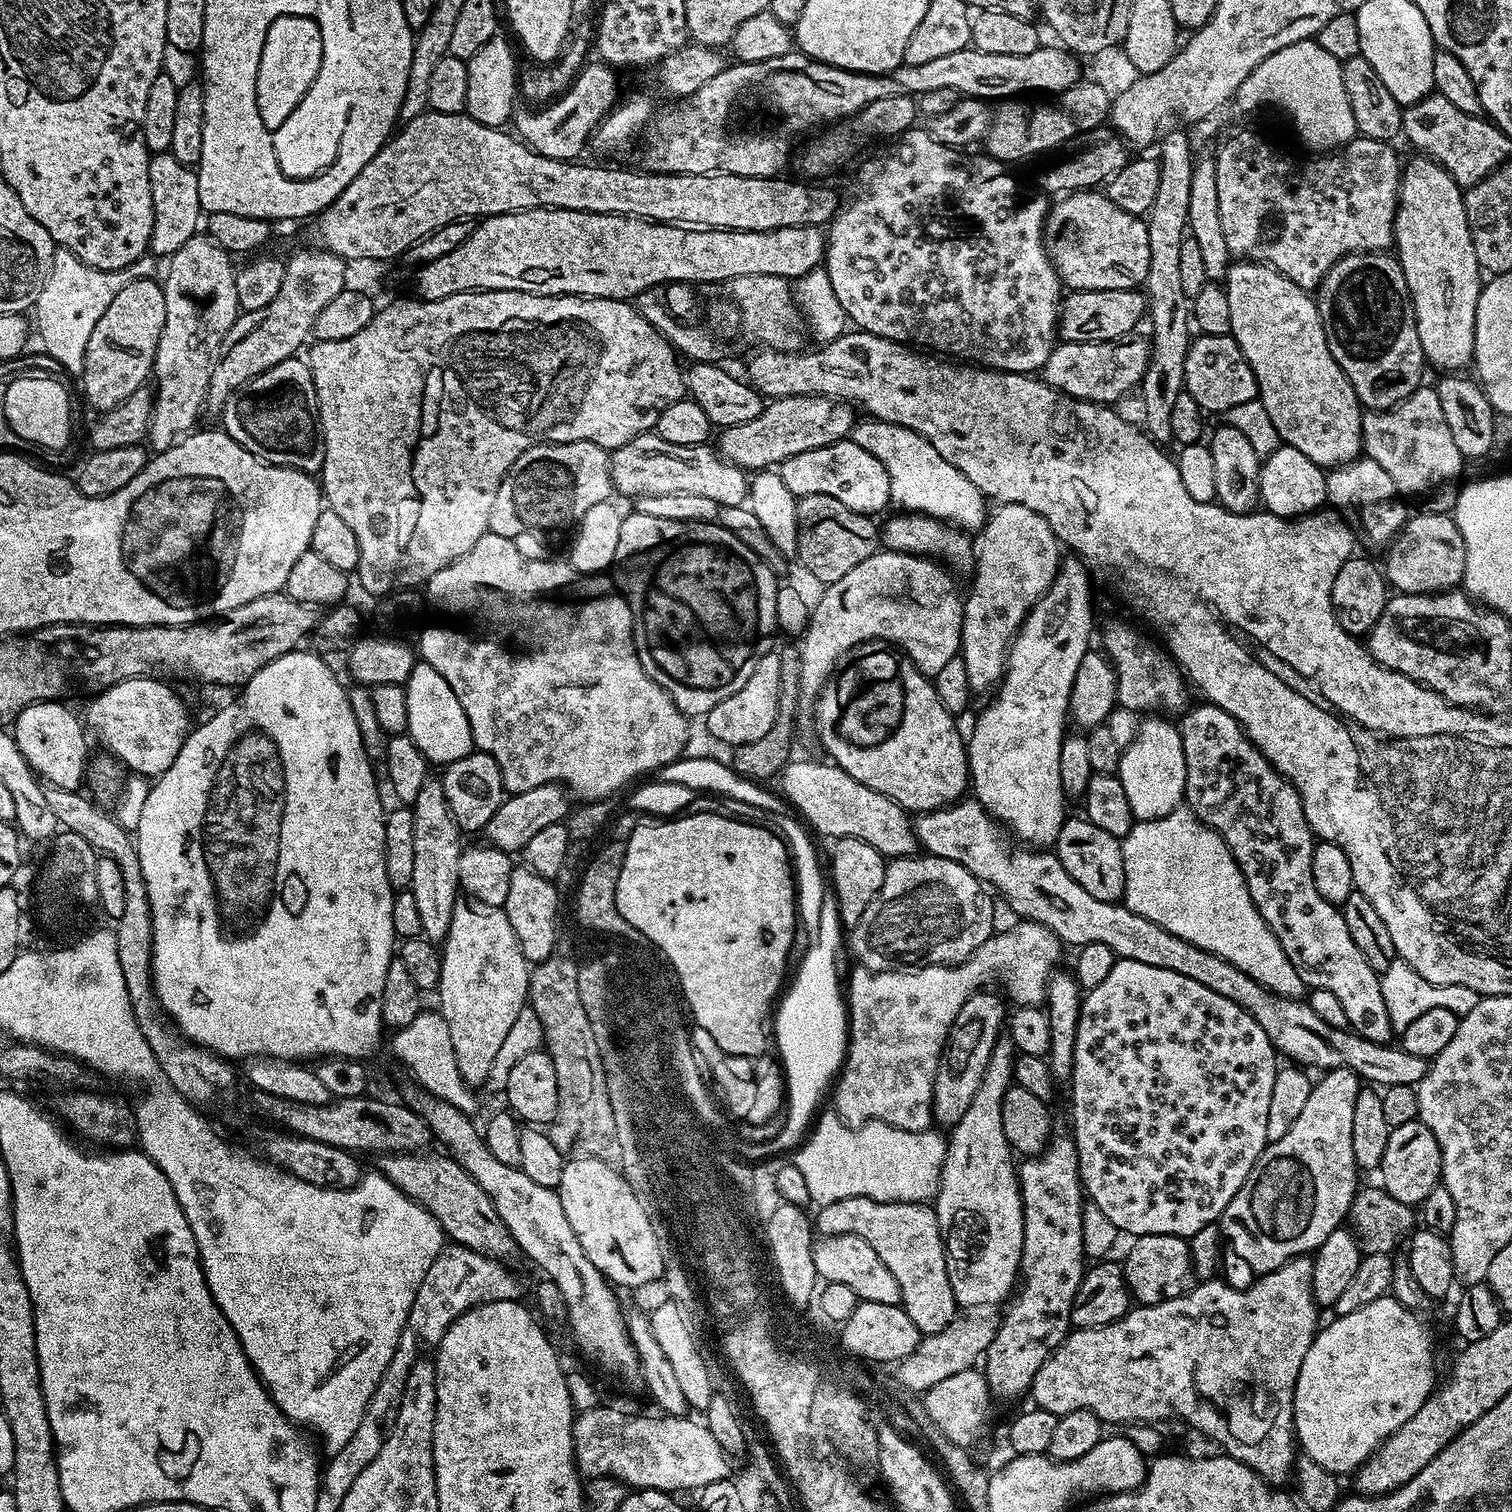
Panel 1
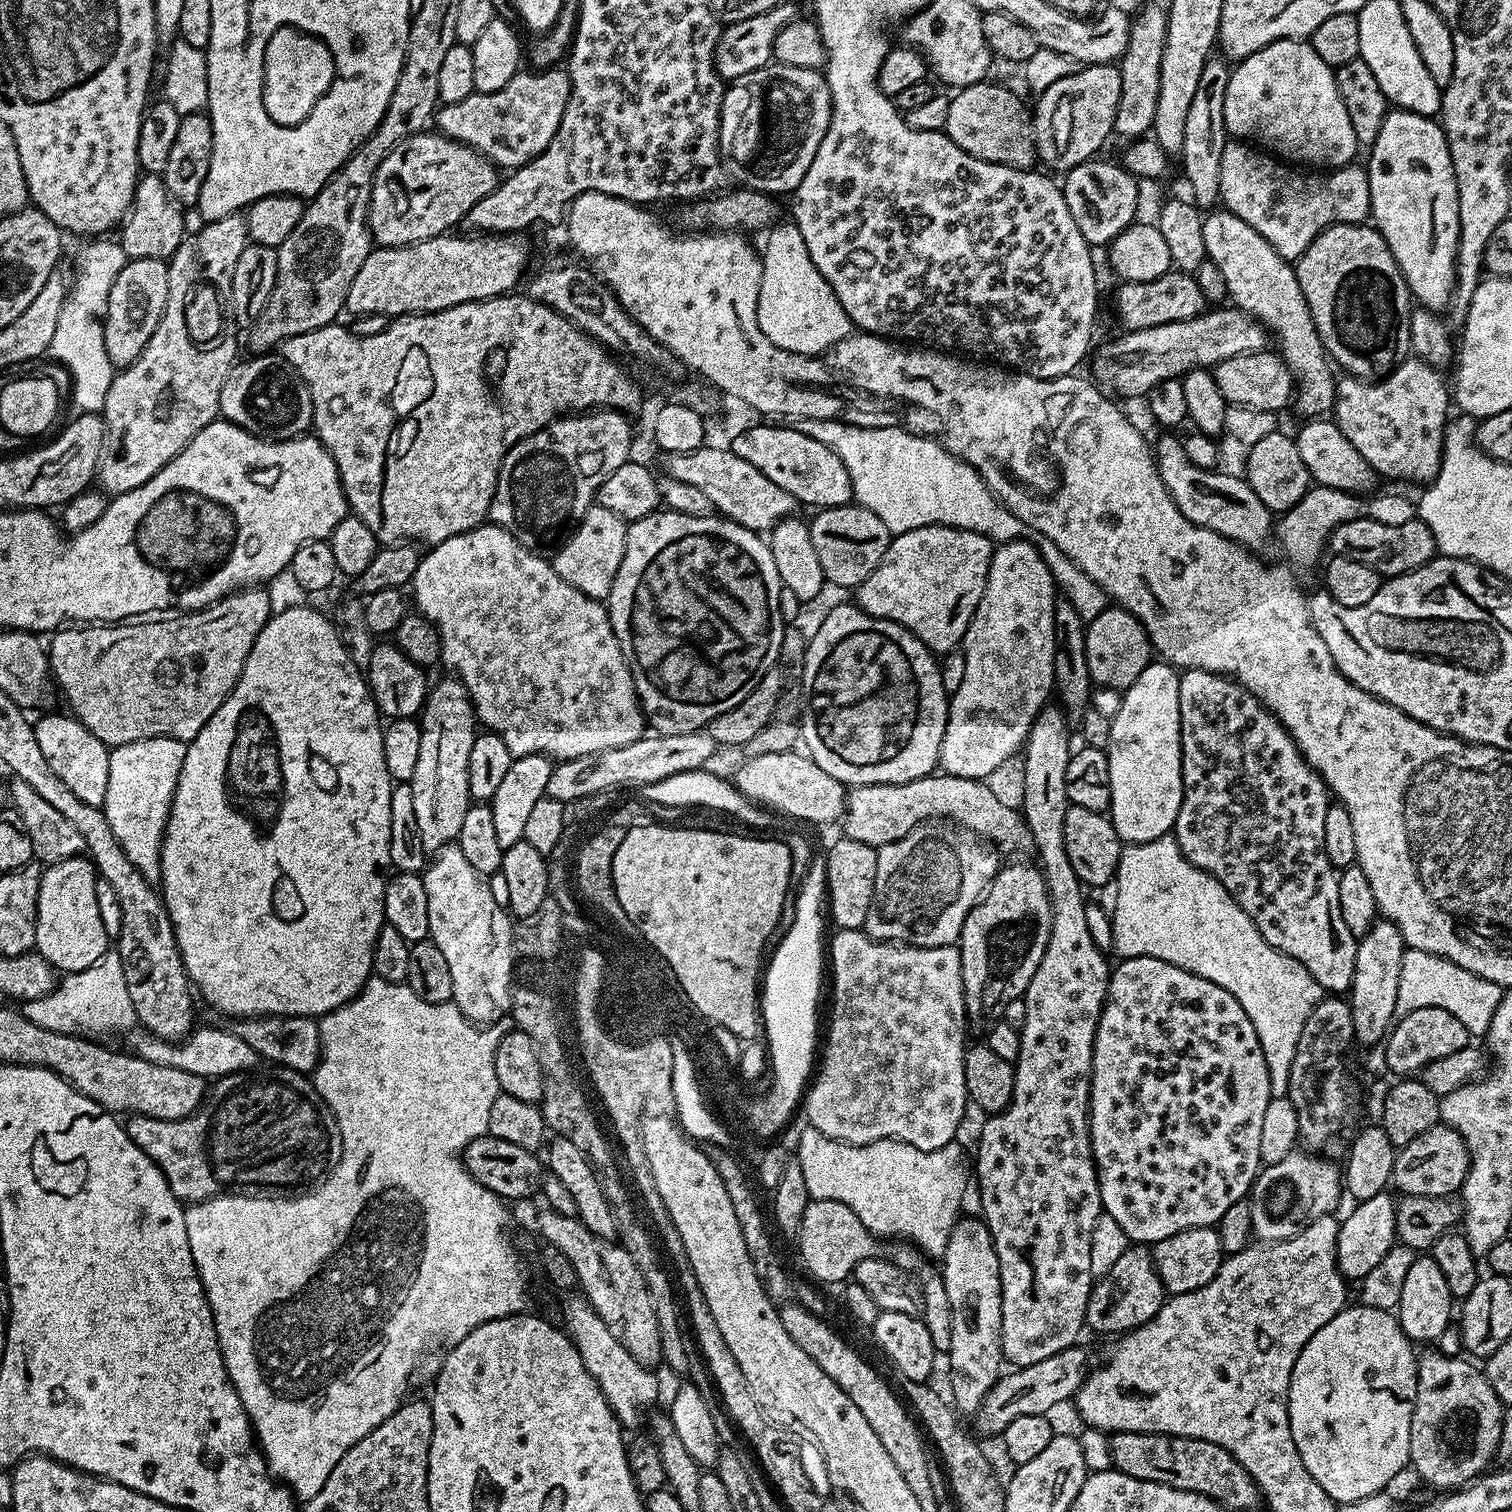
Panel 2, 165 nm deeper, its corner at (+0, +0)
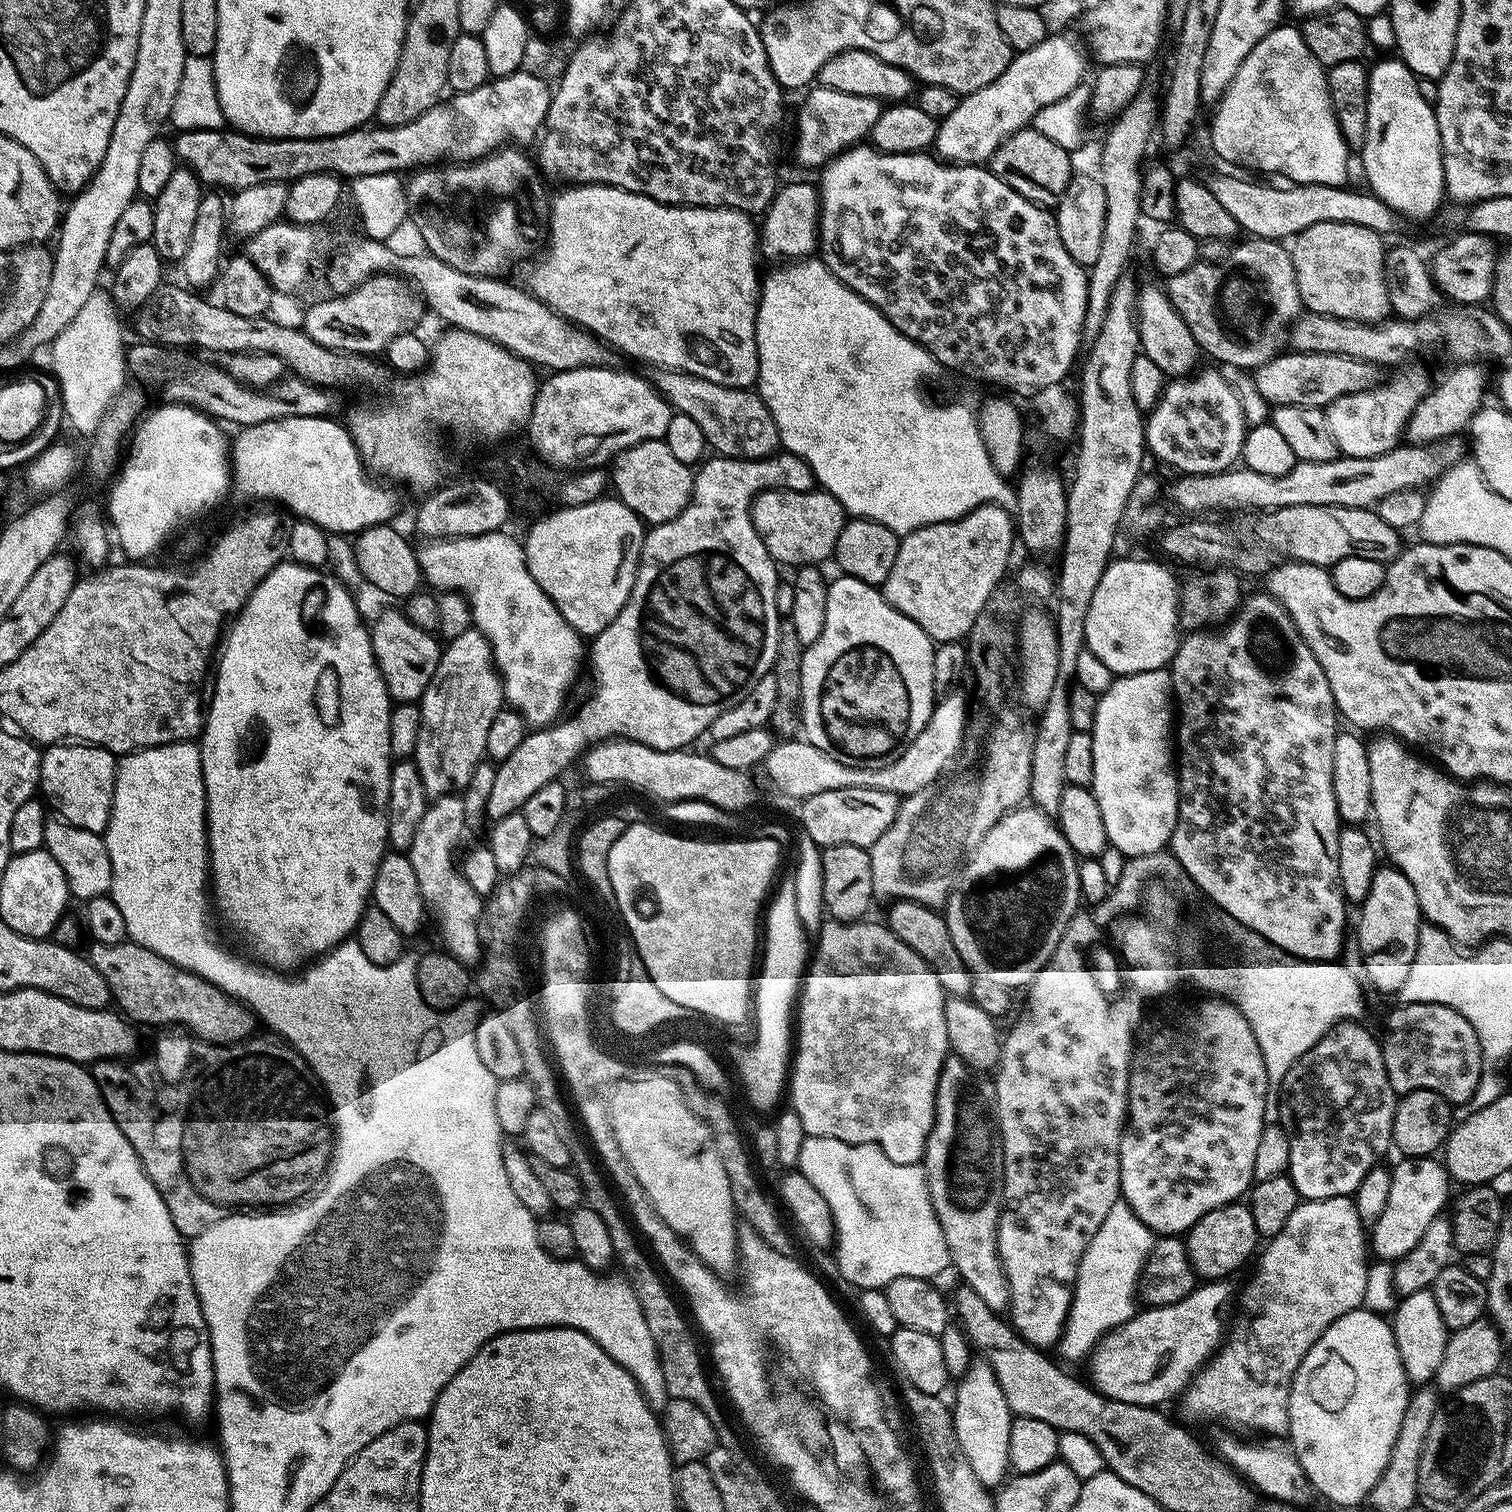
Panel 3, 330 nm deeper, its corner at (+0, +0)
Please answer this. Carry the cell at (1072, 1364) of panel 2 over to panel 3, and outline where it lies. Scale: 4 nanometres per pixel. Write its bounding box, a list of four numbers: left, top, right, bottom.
[1090,1279,1234,1408]

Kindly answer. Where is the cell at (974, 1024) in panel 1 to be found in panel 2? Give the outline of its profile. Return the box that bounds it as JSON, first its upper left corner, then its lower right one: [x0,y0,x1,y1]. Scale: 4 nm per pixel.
[958,863,1052,1025]

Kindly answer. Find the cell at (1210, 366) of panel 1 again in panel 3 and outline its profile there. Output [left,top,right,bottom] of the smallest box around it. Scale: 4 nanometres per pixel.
[1254,350,1381,408]

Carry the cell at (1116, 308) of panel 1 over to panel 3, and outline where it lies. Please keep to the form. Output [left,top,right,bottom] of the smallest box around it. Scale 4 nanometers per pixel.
[1166,238,1302,370]

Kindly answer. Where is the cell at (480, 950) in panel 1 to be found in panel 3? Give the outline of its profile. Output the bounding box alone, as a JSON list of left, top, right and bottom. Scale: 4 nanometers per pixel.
[407,794,485,966]

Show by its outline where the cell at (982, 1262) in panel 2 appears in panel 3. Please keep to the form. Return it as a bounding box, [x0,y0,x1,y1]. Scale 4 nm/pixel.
[950,1358,1014,1490]

